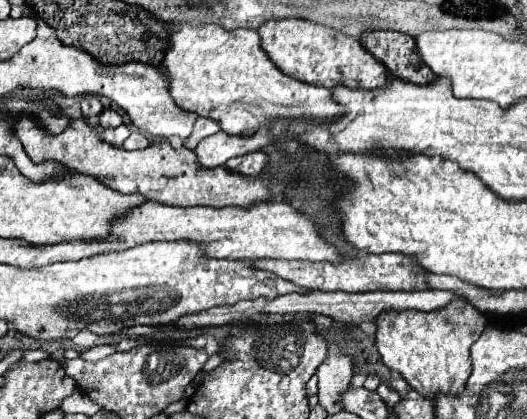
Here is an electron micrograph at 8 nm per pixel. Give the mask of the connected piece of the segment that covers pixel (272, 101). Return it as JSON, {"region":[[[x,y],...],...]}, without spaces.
{"region":[[[167,21],[169,41],[163,55],[161,73],[169,79],[173,101],[185,111],[217,119],[231,135],[251,135],[275,117],[319,117],[331,119],[343,113],[333,103],[331,91],[303,83],[279,71],[263,51],[255,29],[227,31],[217,23],[177,23]]]}

